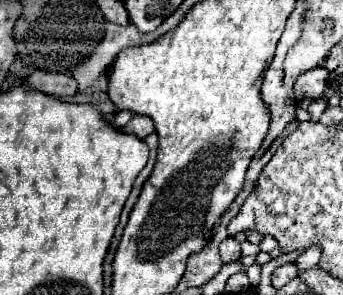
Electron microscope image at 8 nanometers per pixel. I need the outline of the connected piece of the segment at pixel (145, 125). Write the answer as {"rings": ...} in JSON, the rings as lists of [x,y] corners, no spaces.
{"rings":[[[132,116],[132,120],[122,128],[122,132],[124,134],[134,134],[136,138],[140,138],[140,140],[144,140],[148,134],[152,134],[154,132],[154,124],[152,124],[152,120],[148,118],[148,116]]]}

